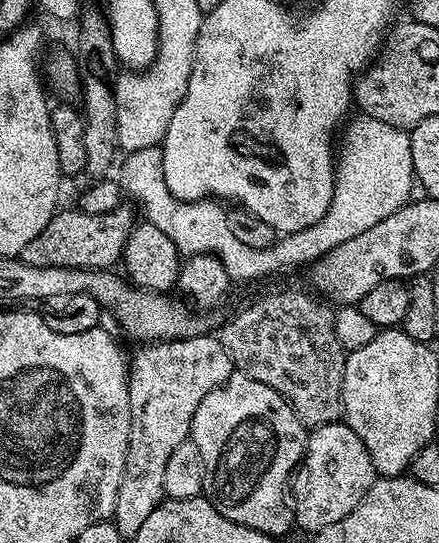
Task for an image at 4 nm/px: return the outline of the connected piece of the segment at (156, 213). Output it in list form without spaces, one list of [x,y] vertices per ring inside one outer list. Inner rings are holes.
[[[360,114],[358,118],[352,118],[346,124],[347,136],[343,139],[343,148],[340,146],[337,151],[333,201],[325,217],[321,217],[321,221],[309,229],[292,231],[276,238],[275,243],[265,249],[241,245],[229,229],[226,214],[207,215],[206,202],[184,203],[182,199],[173,197],[163,176],[162,146],[130,152],[123,163],[121,186],[126,198],[132,199],[130,202],[141,215],[143,210],[142,218],[157,225],[157,229],[161,229],[161,233],[165,233],[165,237],[177,245],[180,256],[215,255],[236,284],[275,275],[278,271],[287,271],[302,263],[310,265],[337,245],[349,241],[351,235],[365,233],[365,229],[385,221],[385,217],[397,213],[397,209],[401,209],[412,198],[411,183],[413,187],[415,170],[410,134],[404,128],[385,125],[385,121],[377,121],[365,114]]]

